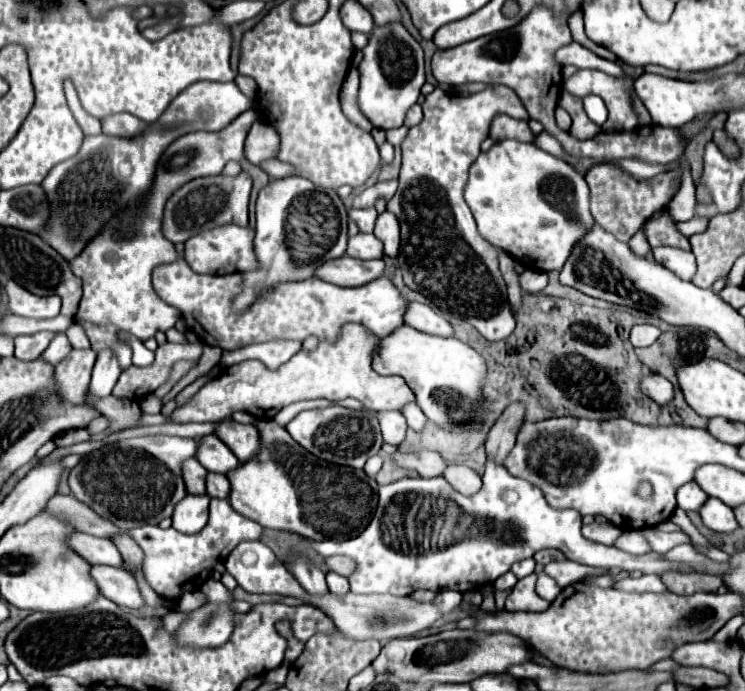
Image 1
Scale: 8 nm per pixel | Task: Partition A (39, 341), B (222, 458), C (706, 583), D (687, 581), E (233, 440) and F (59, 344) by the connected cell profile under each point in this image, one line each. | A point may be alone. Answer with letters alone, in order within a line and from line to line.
A
B
C D
E
F

